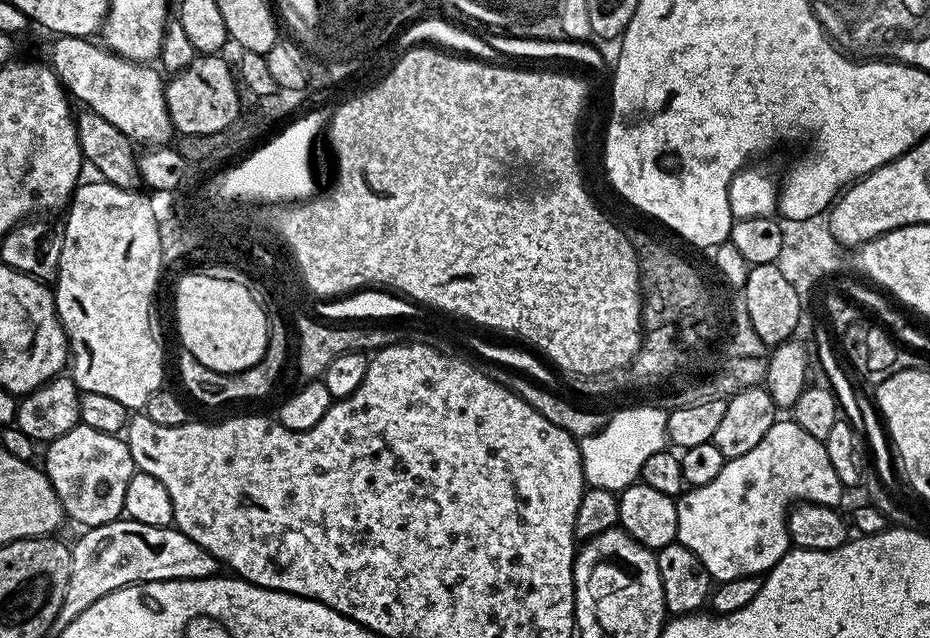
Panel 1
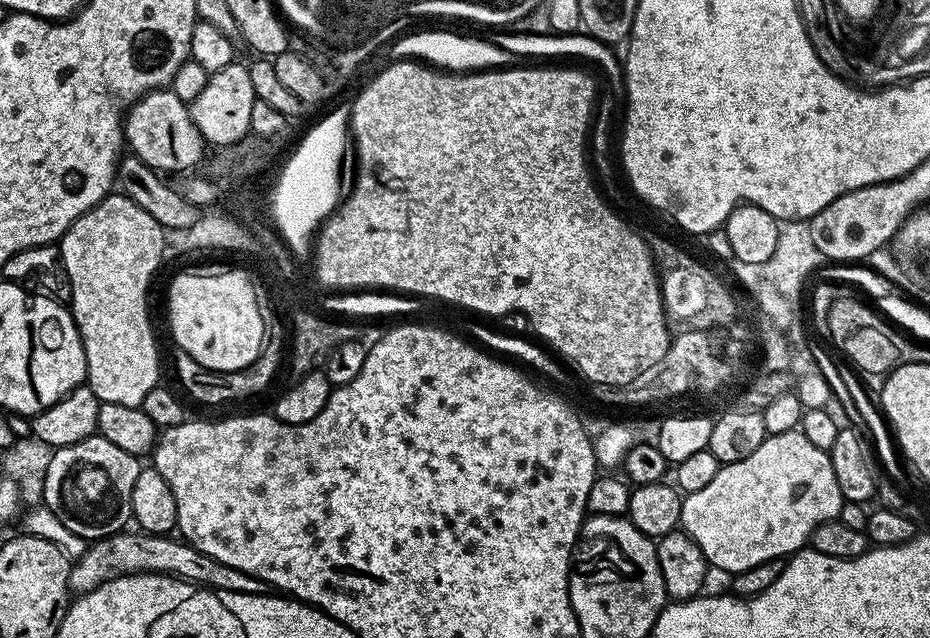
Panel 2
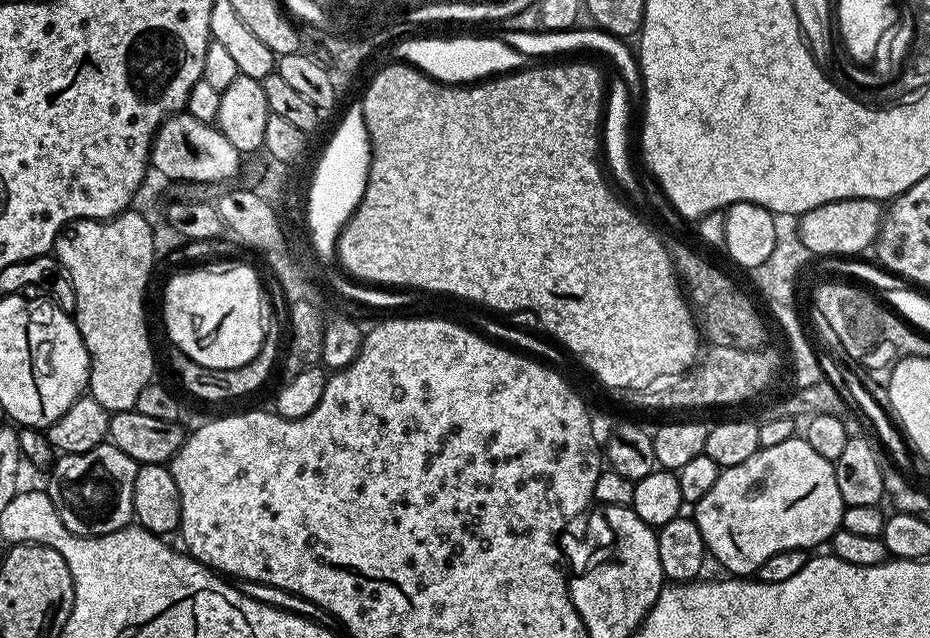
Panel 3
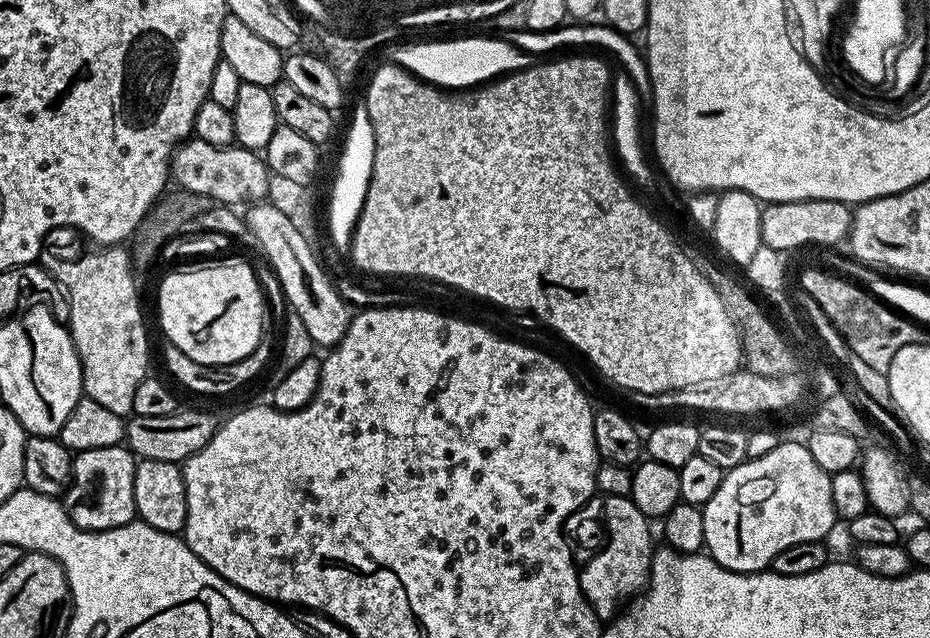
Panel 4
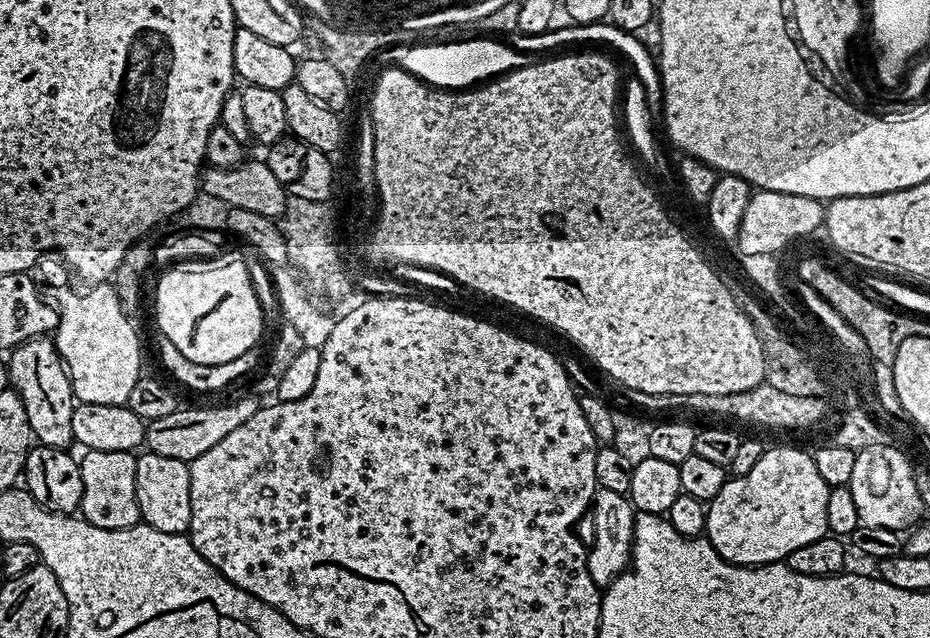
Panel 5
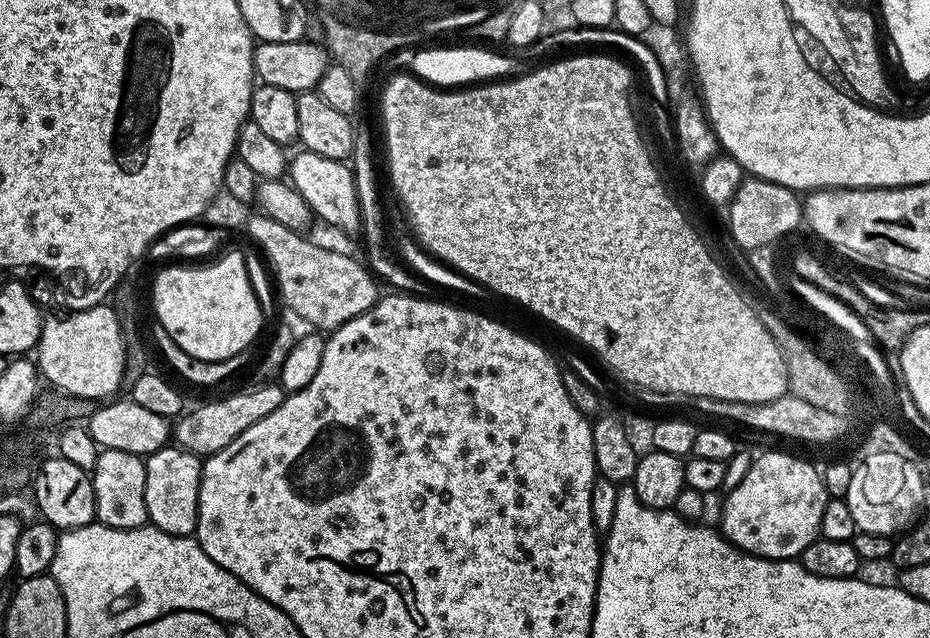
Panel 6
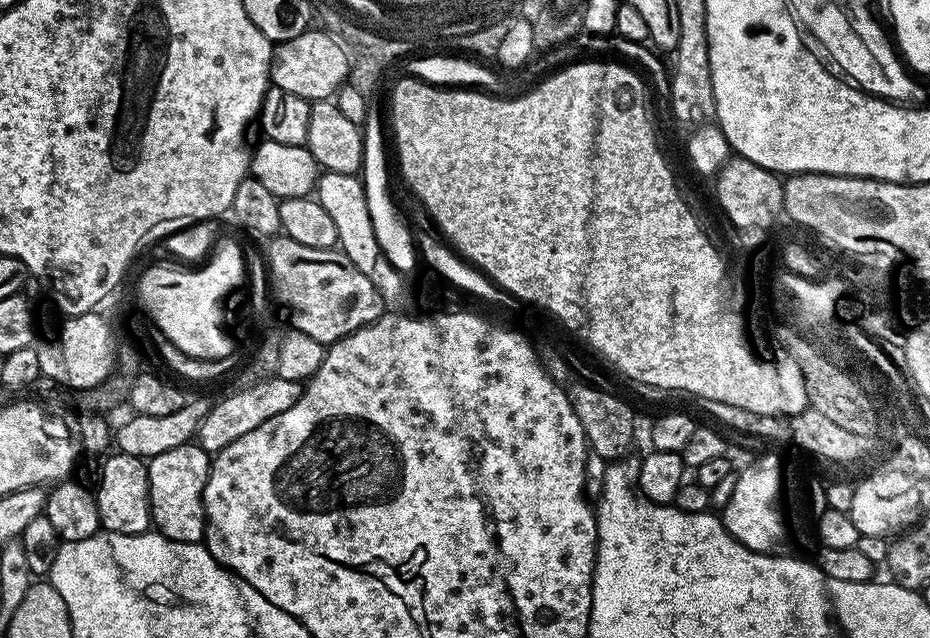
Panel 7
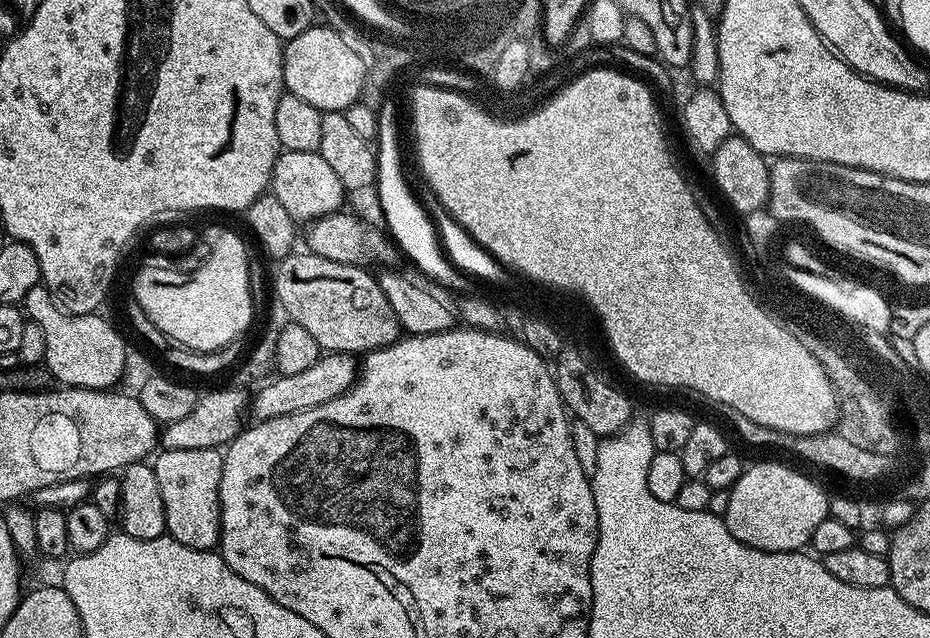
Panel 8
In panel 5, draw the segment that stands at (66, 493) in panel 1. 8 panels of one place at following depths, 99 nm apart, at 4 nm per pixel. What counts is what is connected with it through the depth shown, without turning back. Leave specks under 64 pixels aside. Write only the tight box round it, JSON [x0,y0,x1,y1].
[79,450,141,530]

